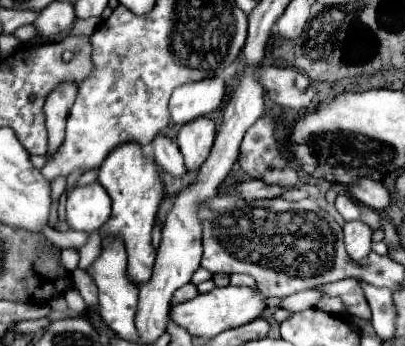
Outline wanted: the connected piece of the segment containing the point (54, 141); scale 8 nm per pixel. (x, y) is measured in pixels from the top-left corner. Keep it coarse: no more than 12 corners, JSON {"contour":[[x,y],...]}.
{"contour":[[60,84],[44,104],[48,154],[64,144],[78,86]]}

